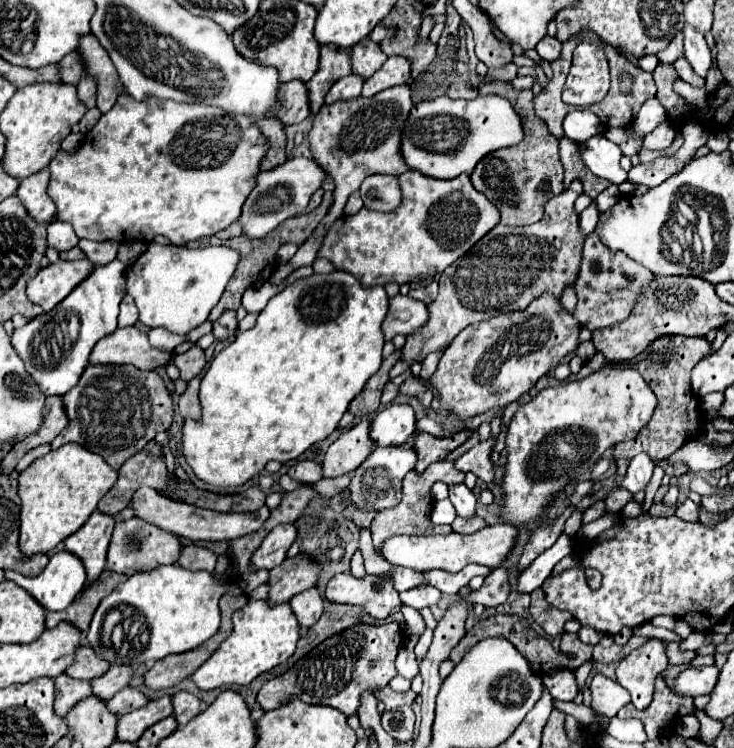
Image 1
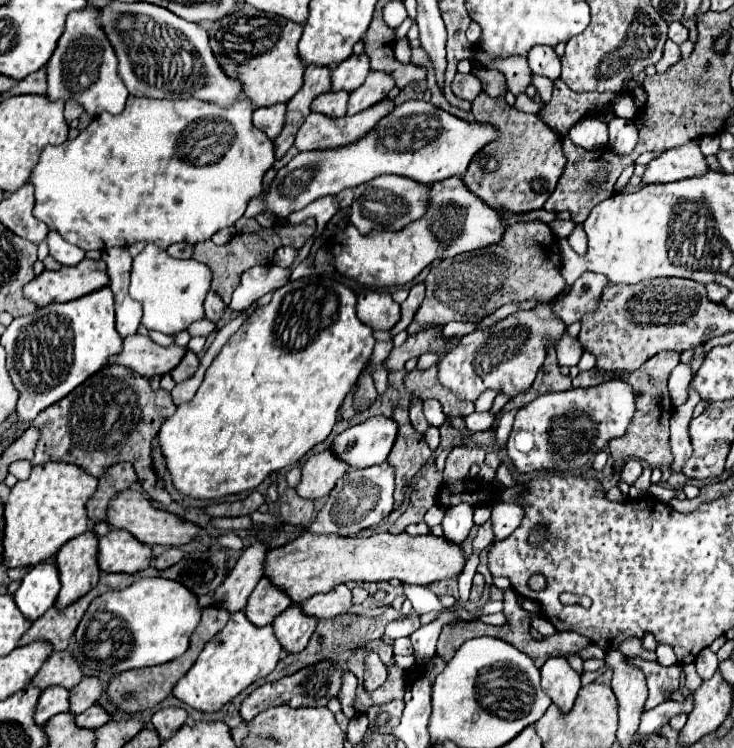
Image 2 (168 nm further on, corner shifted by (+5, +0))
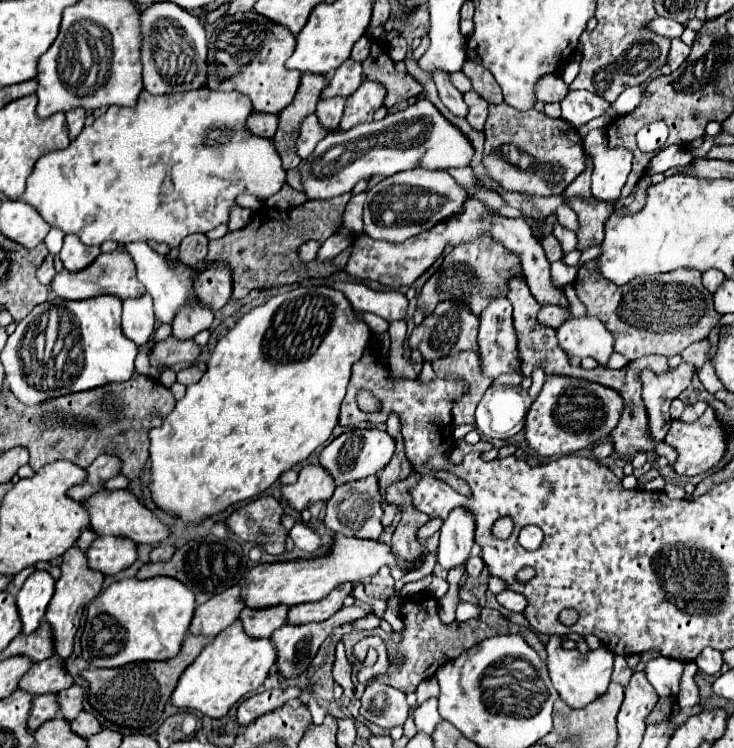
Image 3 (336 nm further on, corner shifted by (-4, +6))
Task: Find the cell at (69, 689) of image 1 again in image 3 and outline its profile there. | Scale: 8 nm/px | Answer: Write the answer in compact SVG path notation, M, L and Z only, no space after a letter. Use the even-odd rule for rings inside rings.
M37 695L31 701L31 713L27 719L27 729L37 731L41 727L41 723L53 719L59 713L59 705L57 705L57 695Z

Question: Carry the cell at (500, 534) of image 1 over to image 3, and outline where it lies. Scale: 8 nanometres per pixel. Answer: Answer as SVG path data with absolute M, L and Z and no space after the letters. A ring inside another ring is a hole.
M335 535L335 545L329 555L309 561L287 561L287 563L261 563L251 567L243 585L241 585L241 601L245 607L275 607L275 605L299 605L299 603L313 603L329 595L331 589L337 585L351 581L361 583L361 579L369 579L379 571L381 565L397 565L397 559L389 545L381 541L357 539L357 537L343 537Z

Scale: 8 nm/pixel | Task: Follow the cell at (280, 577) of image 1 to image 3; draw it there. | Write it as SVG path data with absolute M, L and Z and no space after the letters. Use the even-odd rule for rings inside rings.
M277 605L269 609L243 609L239 613L239 621L243 623L243 629L251 639L271 637L271 633L285 623L287 609L289 607L285 605Z

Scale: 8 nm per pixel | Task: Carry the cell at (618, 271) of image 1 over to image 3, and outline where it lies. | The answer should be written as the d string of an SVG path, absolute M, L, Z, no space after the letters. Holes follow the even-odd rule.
M543 307L539 313L537 313L537 321L541 327L551 327L551 329L557 329L563 319L567 317L567 311L561 309L561 307Z

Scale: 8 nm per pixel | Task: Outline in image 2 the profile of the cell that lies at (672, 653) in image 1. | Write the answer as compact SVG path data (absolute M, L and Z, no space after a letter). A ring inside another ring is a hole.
M628 638L621 643L618 649L626 655L626 657L641 657L644 660L656 661L656 653L653 651L646 651L642 646L642 640L638 638Z

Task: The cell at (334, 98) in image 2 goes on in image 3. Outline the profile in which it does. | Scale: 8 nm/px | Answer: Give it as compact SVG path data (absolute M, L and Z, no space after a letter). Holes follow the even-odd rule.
M343 97L325 99L325 101L319 101L315 115L317 115L317 119L321 121L321 125L327 131L335 131L339 127L339 121L341 121L343 107L345 107L345 99Z

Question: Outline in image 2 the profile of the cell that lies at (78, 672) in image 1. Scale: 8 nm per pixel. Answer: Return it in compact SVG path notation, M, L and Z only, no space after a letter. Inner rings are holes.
M56 651L34 675L32 683L40 689L46 689L52 685L62 685L66 689L72 689L82 681L82 677L84 673L74 655L70 651Z

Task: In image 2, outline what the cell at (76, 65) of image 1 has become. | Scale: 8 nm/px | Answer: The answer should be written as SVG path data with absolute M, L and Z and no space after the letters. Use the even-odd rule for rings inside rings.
M38 69L34 71L34 75L28 75L26 79L22 79L14 89L10 89L10 93L2 93L2 97L8 95L20 95L20 93L36 93L36 95L44 95L46 93L46 69Z

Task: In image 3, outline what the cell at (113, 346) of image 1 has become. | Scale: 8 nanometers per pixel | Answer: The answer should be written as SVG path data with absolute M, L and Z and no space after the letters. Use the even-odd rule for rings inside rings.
M167 337L163 341L157 341L151 353L163 367L173 367L175 363L195 363L201 347L193 339L181 341L175 337Z

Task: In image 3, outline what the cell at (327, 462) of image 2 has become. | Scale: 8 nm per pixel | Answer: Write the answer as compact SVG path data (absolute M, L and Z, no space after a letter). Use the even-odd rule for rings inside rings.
M307 465L301 469L297 483L281 487L281 501L285 501L293 511L301 513L317 501L327 501L333 491L333 477L319 465Z

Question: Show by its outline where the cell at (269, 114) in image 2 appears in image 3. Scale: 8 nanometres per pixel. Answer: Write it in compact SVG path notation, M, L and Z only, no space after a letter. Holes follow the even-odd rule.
M251 113L247 117L247 129L257 135L257 137L265 137L271 139L277 131L277 115L267 115L267 113Z

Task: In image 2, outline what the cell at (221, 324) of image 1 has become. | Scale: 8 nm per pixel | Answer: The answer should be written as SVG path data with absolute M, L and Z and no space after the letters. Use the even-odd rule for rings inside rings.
M210 291L208 297L206 297L206 303L204 303L204 309L206 309L206 319L220 325L220 321L224 319L224 311L226 311L226 305L222 303L222 299Z

